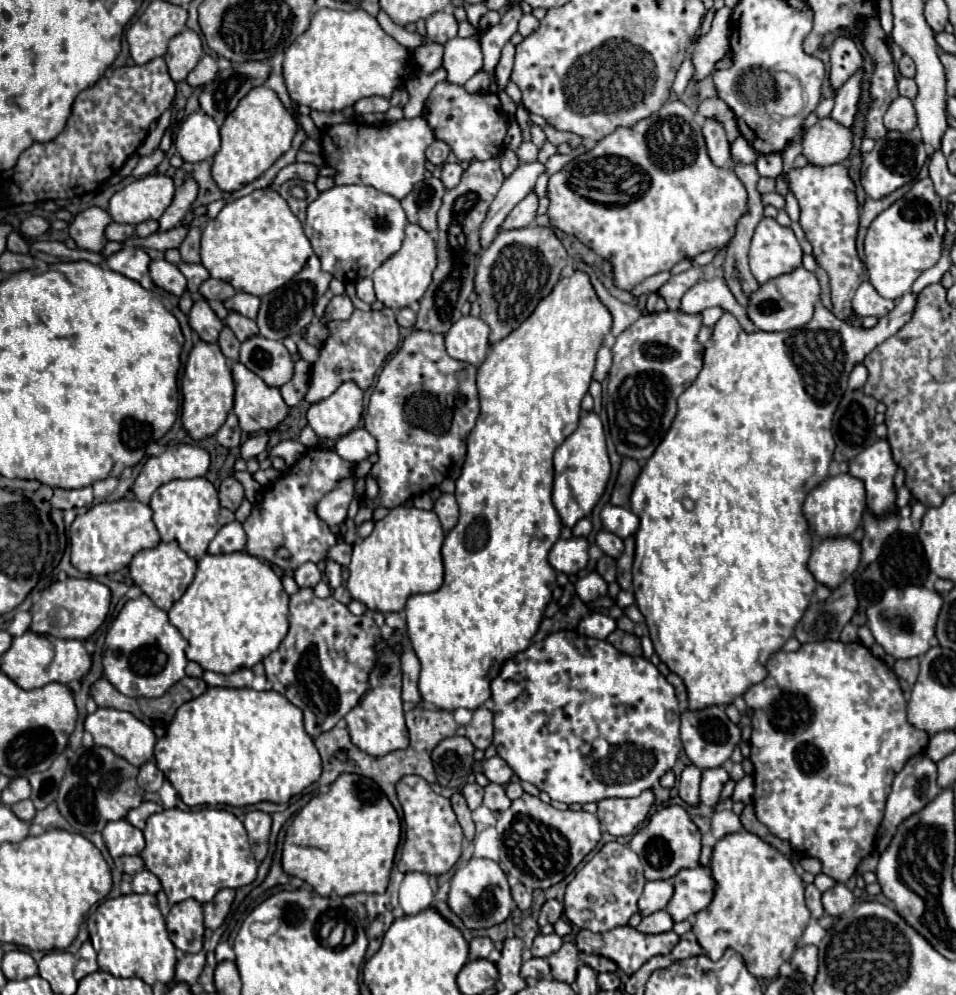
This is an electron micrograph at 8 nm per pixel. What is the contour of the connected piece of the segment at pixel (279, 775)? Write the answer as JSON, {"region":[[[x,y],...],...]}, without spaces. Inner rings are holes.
{"region":[[[208,688],[200,698],[180,706],[166,736],[156,742],[154,758],[186,806],[252,806],[262,800],[284,804],[322,774],[322,760],[304,730],[302,710],[276,690]]]}

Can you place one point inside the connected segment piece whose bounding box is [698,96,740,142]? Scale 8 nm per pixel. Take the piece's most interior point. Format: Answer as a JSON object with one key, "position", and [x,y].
{"position":[711,107]}

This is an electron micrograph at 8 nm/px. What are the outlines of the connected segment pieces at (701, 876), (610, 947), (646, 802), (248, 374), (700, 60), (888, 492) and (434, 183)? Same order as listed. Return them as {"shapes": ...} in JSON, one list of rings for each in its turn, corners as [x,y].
{"shapes":[[[[708,866],[680,870],[680,874],[672,878],[672,884],[674,884],[674,896],[670,898],[666,912],[672,916],[674,922],[682,922],[698,914],[714,898],[716,882]]],[[[618,926],[614,930],[608,932],[600,932],[594,934],[590,930],[582,930],[576,938],[576,946],[580,952],[588,952],[588,954],[600,954],[606,956],[610,960],[614,960],[618,964],[618,968],[624,974],[634,974],[644,962],[648,962],[652,956],[658,954],[670,954],[672,948],[678,944],[678,934],[676,932],[662,932],[662,934],[642,934],[636,928],[628,928],[628,926]]],[[[646,790],[636,798],[606,798],[598,802],[596,816],[612,836],[628,836],[646,820],[652,804],[652,790]]],[[[240,362],[232,364],[232,374],[236,384],[234,414],[244,432],[270,430],[290,414],[290,406],[284,402],[280,388],[268,386]]],[[[727,6],[719,9],[712,22],[712,28],[708,34],[698,36],[694,42],[694,50],[690,52],[692,66],[694,66],[694,76],[692,84],[704,80],[708,74],[714,72],[714,64],[724,56],[724,52],[730,48],[730,20],[732,9]]],[[[884,438],[868,446],[868,450],[862,450],[850,462],[850,474],[864,482],[866,504],[876,516],[896,510],[896,492],[892,484],[896,468],[898,466],[892,458],[892,448]]],[[[428,176],[414,186],[414,190],[402,200],[402,208],[408,216],[408,222],[422,226],[428,232],[436,232],[436,212],[442,204],[446,188],[442,180]]]]}

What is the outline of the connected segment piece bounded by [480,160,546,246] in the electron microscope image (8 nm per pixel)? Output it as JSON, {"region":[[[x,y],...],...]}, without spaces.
{"region":[[[540,160],[520,162],[520,166],[504,180],[504,184],[502,184],[500,192],[496,194],[496,198],[488,210],[488,216],[482,224],[482,230],[480,230],[480,244],[482,246],[488,246],[492,242],[492,238],[500,230],[500,224],[510,214],[510,210],[532,192],[536,178],[544,172],[544,168],[546,166]]]}

